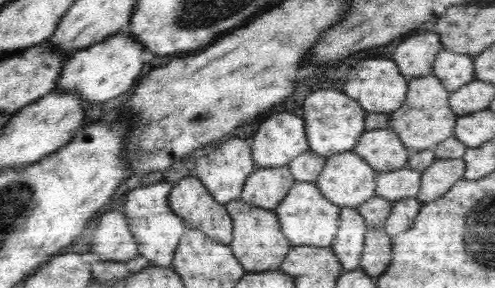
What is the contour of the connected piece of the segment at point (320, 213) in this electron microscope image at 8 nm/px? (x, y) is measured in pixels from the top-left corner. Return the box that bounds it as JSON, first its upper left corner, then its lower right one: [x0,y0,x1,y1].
[274,181,340,246]

